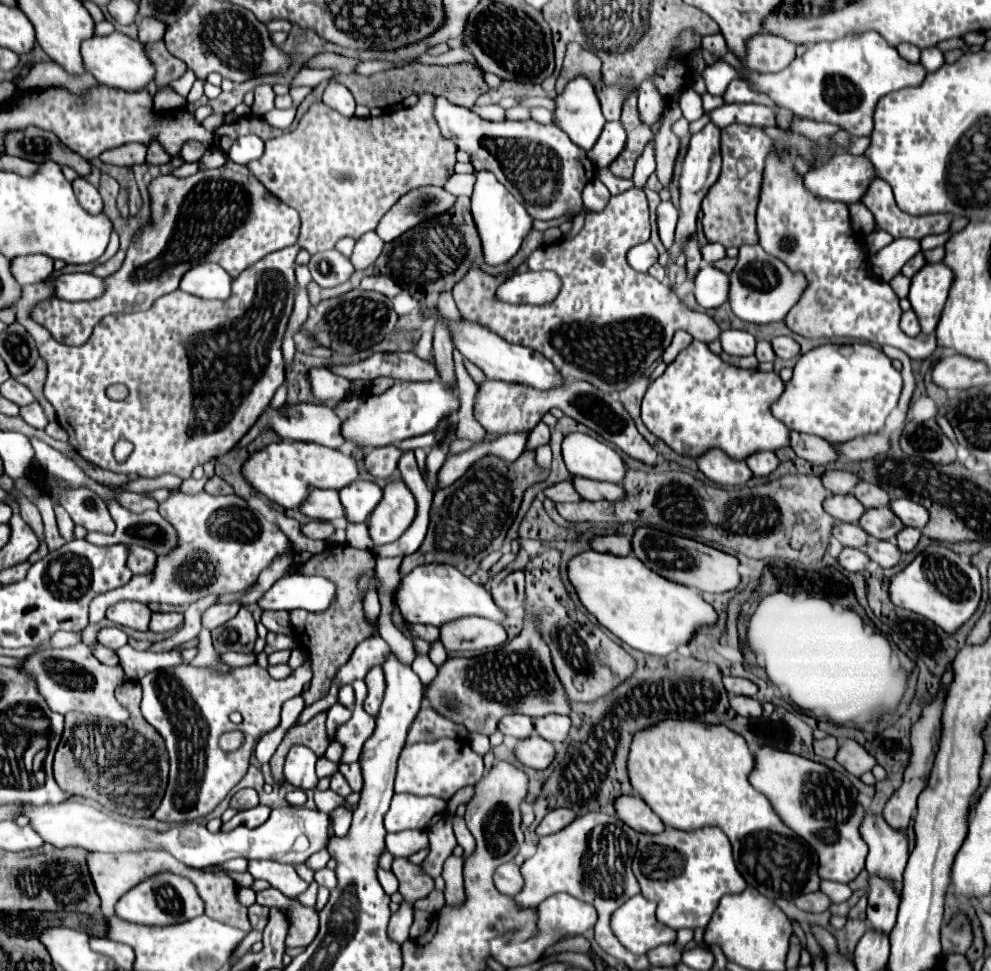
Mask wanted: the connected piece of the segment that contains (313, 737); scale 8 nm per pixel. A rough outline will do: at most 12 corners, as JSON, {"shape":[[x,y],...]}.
{"shape":[[326,714],[292,726],[272,756],[272,772],[284,780],[282,766],[290,746],[304,744],[318,756],[326,752]]}

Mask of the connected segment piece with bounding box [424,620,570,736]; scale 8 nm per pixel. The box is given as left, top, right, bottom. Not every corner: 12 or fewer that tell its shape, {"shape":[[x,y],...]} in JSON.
{"shape":[[532,620],[504,646],[448,658],[424,688],[490,736],[506,714],[570,712]]}

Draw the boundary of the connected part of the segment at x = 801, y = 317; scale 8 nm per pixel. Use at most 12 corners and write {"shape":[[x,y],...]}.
{"shape":[[772,144],[760,246],[810,282],[784,318],[930,358],[890,284],[870,278],[848,206],[808,194]]}

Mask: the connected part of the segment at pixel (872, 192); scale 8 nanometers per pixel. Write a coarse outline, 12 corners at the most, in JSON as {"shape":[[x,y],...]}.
{"shape":[[874,180],[862,204],[880,230],[922,240],[948,230],[950,214],[910,216],[884,180]]}

